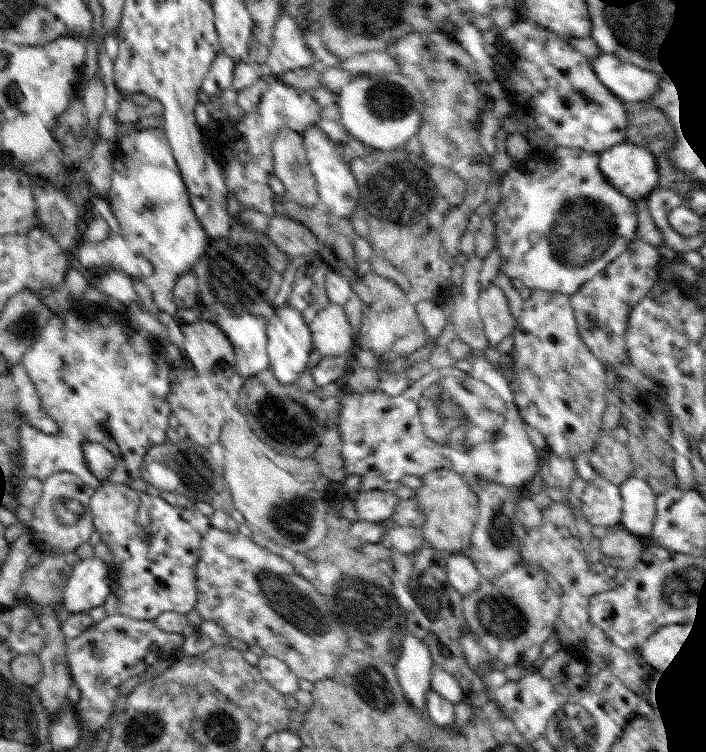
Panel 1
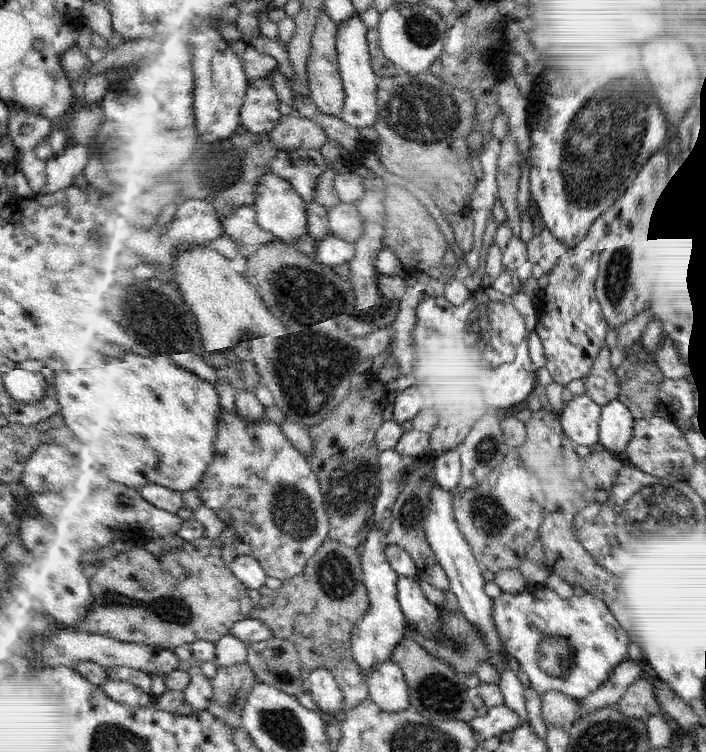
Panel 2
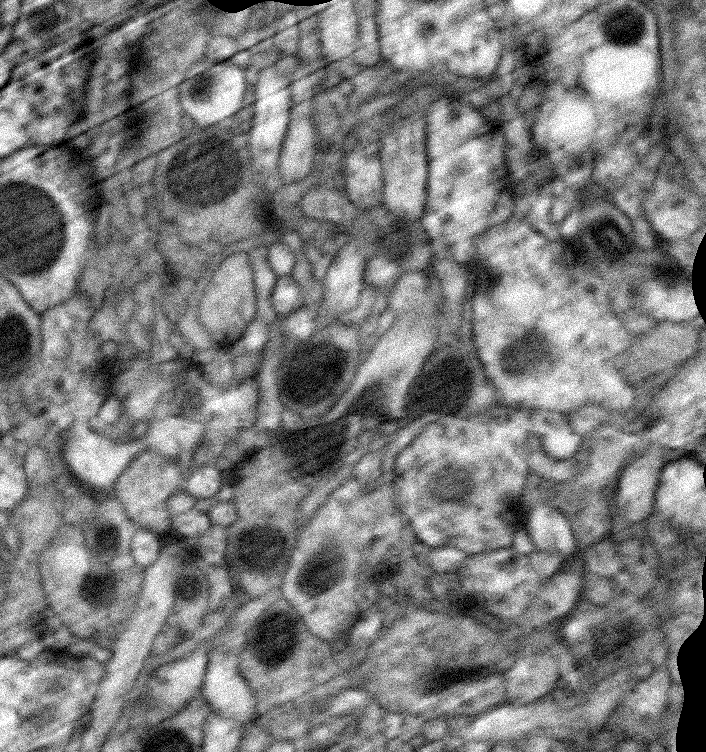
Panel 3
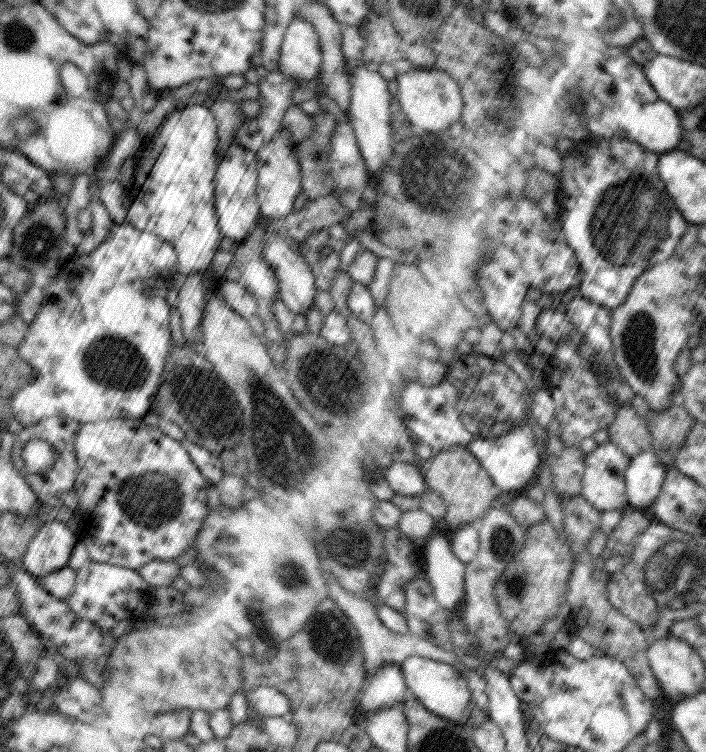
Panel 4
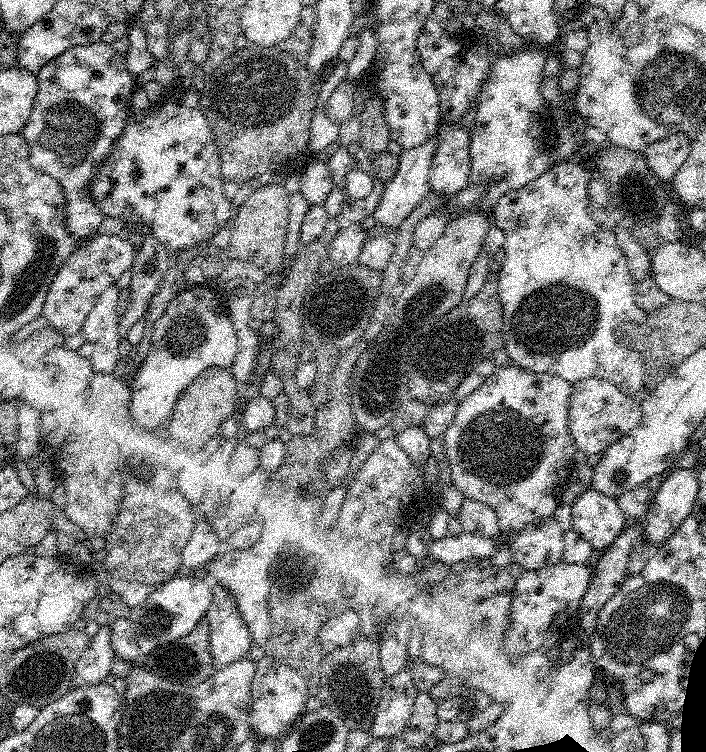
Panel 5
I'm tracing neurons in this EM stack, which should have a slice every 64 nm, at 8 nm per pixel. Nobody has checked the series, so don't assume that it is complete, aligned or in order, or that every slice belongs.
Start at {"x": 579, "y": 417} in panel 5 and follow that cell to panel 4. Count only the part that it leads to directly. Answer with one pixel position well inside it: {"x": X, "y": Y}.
{"x": 62, "y": 431}

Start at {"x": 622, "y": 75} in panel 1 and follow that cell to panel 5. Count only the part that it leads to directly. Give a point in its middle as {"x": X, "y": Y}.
{"x": 20, "y": 0}

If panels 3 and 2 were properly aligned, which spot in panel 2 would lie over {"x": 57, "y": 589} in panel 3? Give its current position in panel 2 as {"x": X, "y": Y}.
{"x": 529, "y": 517}

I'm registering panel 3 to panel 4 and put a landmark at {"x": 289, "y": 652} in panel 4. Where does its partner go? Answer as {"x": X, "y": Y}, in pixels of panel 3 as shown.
{"x": 321, "y": 652}

